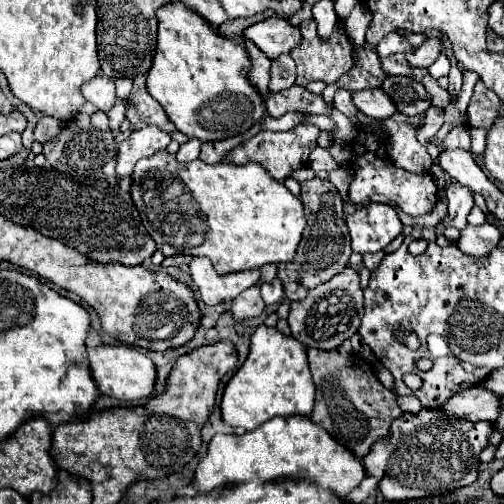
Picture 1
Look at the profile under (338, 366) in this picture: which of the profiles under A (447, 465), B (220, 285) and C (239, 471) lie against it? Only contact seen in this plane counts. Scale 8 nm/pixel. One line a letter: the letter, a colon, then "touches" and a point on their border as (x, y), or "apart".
A: touches (384, 437)
B: apart
C: touches (335, 438)

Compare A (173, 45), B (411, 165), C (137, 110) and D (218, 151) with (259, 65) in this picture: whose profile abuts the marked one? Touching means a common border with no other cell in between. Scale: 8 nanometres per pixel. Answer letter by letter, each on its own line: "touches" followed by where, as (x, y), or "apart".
A: touches (248, 73)
B: apart
C: apart
D: apart

